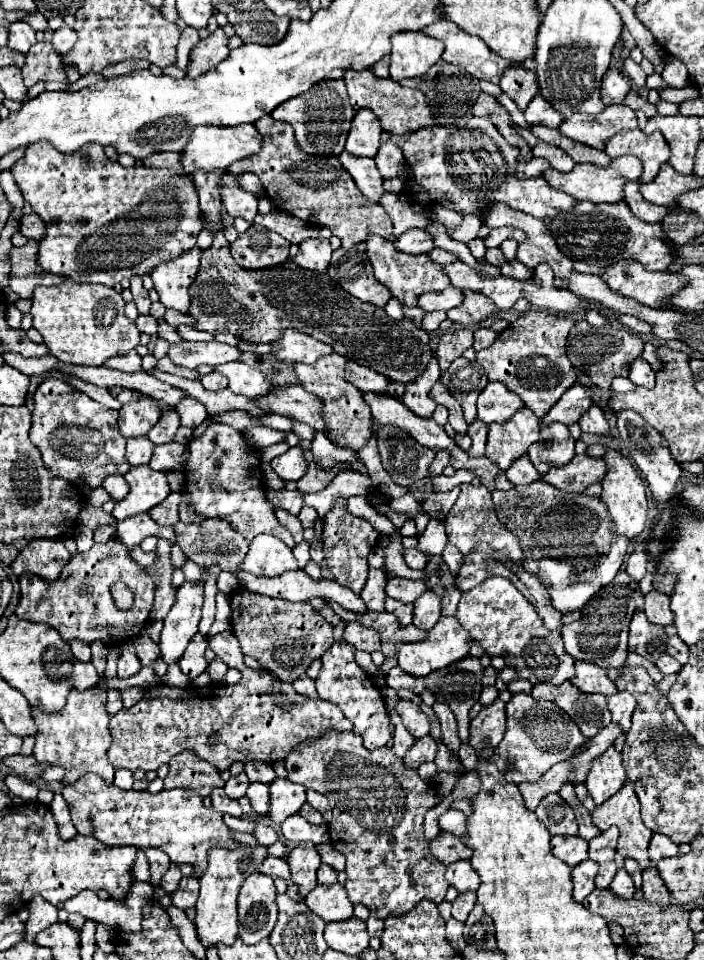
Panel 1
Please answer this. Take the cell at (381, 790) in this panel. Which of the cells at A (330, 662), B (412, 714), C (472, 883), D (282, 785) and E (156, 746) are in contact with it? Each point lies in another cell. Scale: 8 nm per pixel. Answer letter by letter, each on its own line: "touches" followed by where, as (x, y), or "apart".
A: touches (364, 744)
B: apart
C: touches (445, 877)
D: touches (297, 782)
E: touches (315, 739)

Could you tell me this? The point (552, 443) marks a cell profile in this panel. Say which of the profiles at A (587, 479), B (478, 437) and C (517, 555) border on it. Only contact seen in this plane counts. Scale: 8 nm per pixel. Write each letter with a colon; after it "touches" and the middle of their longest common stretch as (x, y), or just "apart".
A: touches (558, 466)
B: apart
C: apart

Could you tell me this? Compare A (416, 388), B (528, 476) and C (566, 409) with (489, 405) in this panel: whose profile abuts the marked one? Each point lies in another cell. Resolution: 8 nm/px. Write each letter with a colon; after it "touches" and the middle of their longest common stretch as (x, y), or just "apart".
A: apart
B: apart
C: apart

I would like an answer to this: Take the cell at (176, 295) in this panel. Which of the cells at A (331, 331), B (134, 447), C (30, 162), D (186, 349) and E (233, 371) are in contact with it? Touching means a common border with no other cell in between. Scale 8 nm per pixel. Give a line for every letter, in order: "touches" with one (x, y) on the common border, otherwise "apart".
A: touches (193, 281)
B: apart
C: touches (172, 258)
D: apart
E: apart

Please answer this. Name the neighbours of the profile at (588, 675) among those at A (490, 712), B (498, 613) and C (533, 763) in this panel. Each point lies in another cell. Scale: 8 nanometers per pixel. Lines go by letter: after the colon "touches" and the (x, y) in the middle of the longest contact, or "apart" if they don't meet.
A: apart
B: touches (574, 669)
C: apart

